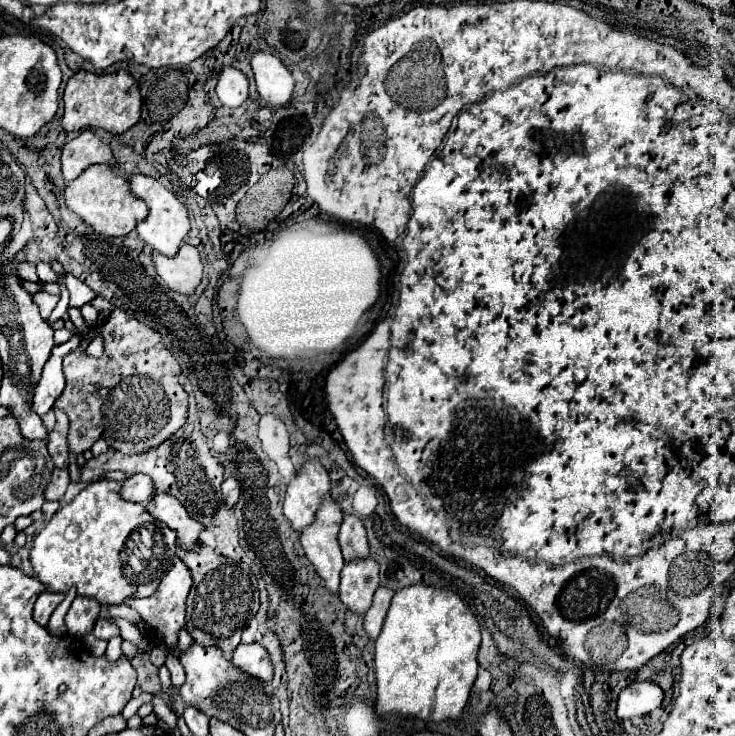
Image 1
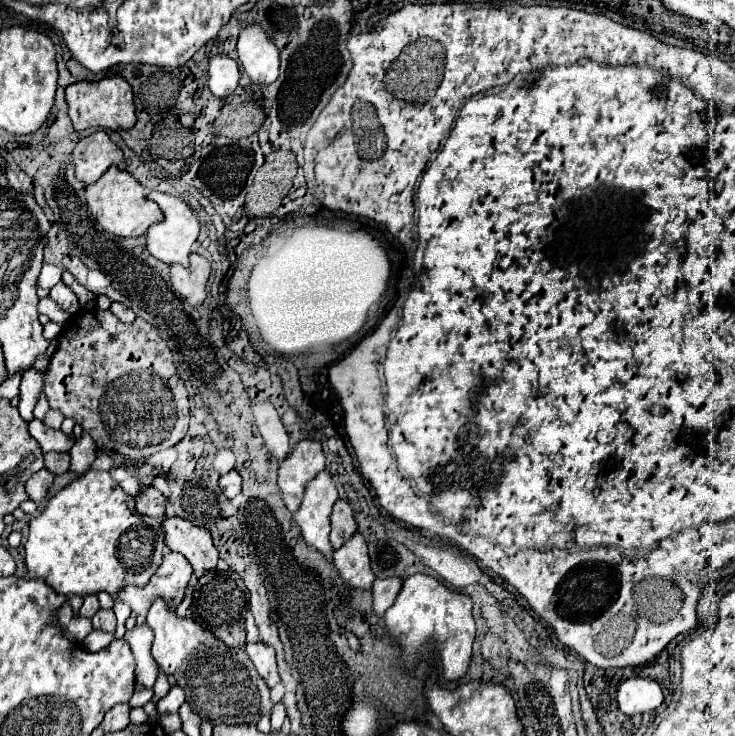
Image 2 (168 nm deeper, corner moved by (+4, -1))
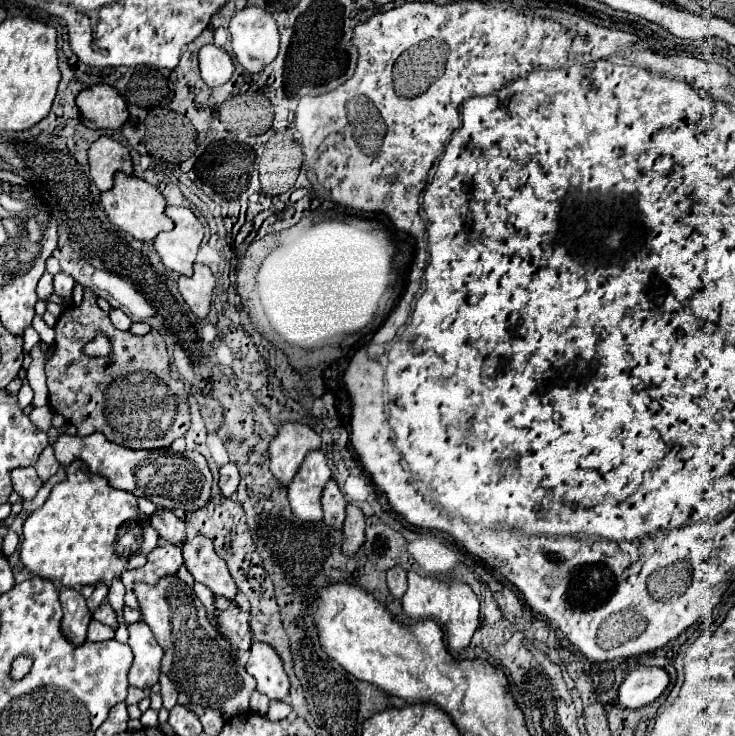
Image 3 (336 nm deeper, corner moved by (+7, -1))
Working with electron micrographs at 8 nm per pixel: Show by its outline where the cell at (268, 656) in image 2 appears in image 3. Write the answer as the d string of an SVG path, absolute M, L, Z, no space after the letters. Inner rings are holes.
M254 642L250 646L250 658L248 658L246 670L256 678L260 694L276 700L282 700L288 696L290 682L286 672L282 670L282 660L272 646Z

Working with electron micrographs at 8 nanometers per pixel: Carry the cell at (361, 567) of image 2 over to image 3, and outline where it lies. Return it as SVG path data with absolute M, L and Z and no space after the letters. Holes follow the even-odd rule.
M348 504L346 508L346 522L344 522L344 544L342 554L354 556L360 546L364 544L364 514L360 508Z

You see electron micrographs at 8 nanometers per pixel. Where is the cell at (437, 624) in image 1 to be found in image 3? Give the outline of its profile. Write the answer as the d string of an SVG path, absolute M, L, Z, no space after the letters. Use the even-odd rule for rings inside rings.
M408 572L408 590L402 596L402 612L412 620L434 620L438 622L448 636L448 648L452 652L462 652L468 644L476 628L480 626L480 602L470 586L462 582L440 582L430 576L420 576L416 572Z

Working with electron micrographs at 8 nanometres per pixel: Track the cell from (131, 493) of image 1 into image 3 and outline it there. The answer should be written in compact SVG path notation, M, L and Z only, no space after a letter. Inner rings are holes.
M158 508L152 516L150 516L150 524L152 528L162 536L166 538L168 542L180 546L184 542L184 522L180 518L174 516L172 510L166 510L166 508Z

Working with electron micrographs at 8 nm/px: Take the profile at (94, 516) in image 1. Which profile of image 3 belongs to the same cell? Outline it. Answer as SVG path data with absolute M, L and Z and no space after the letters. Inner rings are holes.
M74 460L74 464L66 468L66 480L56 484L44 506L26 518L24 542L20 546L20 560L30 574L36 574L44 580L60 582L66 588L88 586L88 584L112 586L112 582L122 572L142 568L148 562L148 554L156 544L158 544L158 534L150 526L150 520L146 516L142 522L136 496L112 488L108 480L104 480L104 476L90 472L86 464Z

